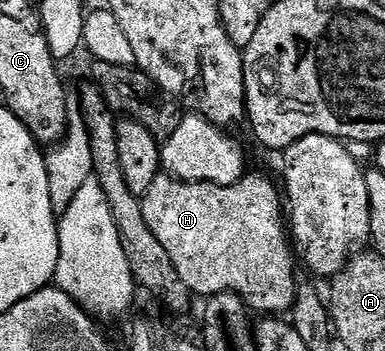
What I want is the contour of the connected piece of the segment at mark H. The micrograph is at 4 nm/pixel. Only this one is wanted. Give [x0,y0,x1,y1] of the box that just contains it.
[141,173,296,313]

